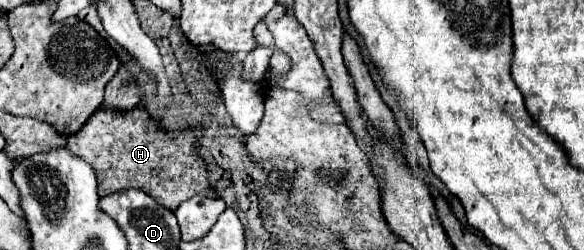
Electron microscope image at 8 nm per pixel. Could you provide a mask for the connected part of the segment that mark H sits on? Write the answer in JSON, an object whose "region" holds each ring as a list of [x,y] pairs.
{"region":[[[101,107],[91,115],[89,123],[85,123],[79,133],[69,135],[67,141],[71,151],[93,165],[101,197],[125,189],[141,189],[173,211],[179,203],[191,199],[191,195],[219,195],[211,191],[205,165],[195,155],[195,135],[187,131],[169,139],[157,129],[143,107],[135,107],[135,111],[129,111],[127,115]]]}

